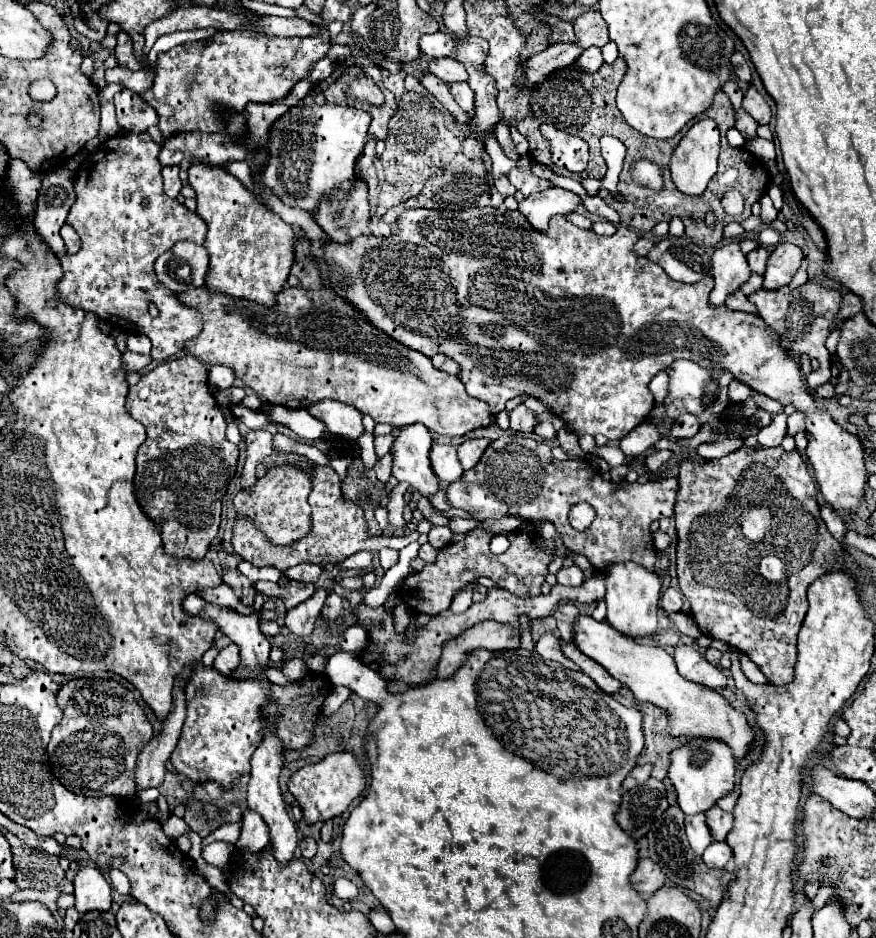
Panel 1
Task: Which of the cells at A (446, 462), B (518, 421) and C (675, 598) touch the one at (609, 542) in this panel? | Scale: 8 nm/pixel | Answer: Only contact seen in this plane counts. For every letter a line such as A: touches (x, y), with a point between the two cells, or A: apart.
A: touches (456, 479)
B: touches (520, 432)
C: apart

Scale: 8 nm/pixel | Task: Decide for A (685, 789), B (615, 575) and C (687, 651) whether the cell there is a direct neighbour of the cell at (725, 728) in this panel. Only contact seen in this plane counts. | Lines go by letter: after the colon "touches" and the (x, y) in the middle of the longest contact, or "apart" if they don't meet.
A: touches (719, 741)
B: touches (619, 631)
C: touches (689, 679)

